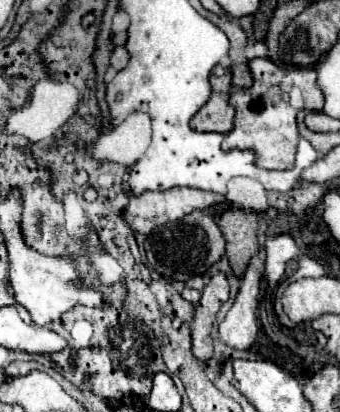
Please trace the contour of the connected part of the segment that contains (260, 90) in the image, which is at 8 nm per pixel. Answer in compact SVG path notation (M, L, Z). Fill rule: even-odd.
M269 58L251 60L249 70L253 74L253 86L247 90L231 92L231 96L237 96L233 100L235 120L233 120L233 128L225 134L221 148L223 150L245 150L245 148L249 148L255 152L257 164L261 164L261 168L267 168L267 170L293 168L295 150L297 150L297 142L299 142L295 116L301 108L307 108L307 110L321 110L323 108L323 94L317 88L317 72L313 68L279 68Z

